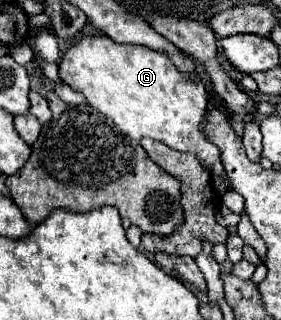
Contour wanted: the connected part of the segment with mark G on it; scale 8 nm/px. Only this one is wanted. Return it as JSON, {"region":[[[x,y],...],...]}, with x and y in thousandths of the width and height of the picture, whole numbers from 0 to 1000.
{"region":[[[374,106],[295,113],[217,175],[210,244],[267,288],[288,288],[310,325],[402,375],[459,431],[502,438],[530,425],[616,469],[680,475],[751,538],[751,550],[801,563],[772,456],[730,438],[708,406],[744,331],[730,263],[644,231],[587,169],[516,144],[416,138]]]}

